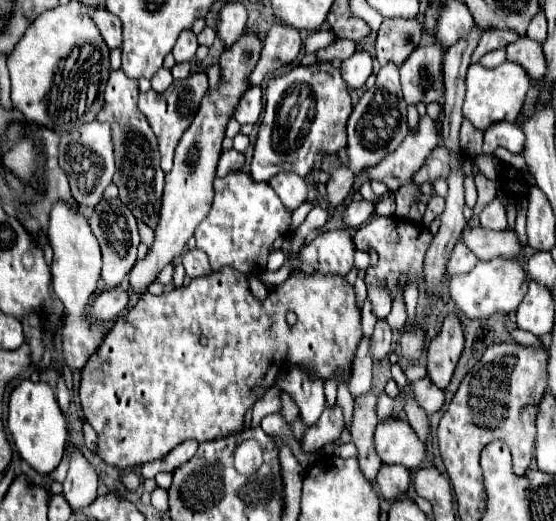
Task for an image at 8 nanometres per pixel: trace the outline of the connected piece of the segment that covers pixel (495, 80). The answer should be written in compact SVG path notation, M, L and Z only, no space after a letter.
M504 61L500 67L494 69L484 69L478 63L470 65L466 75L466 99L462 113L480 131L484 131L490 123L496 121L512 121L522 111L528 87L530 87L530 77L524 71L524 67L520 67L518 63Z

